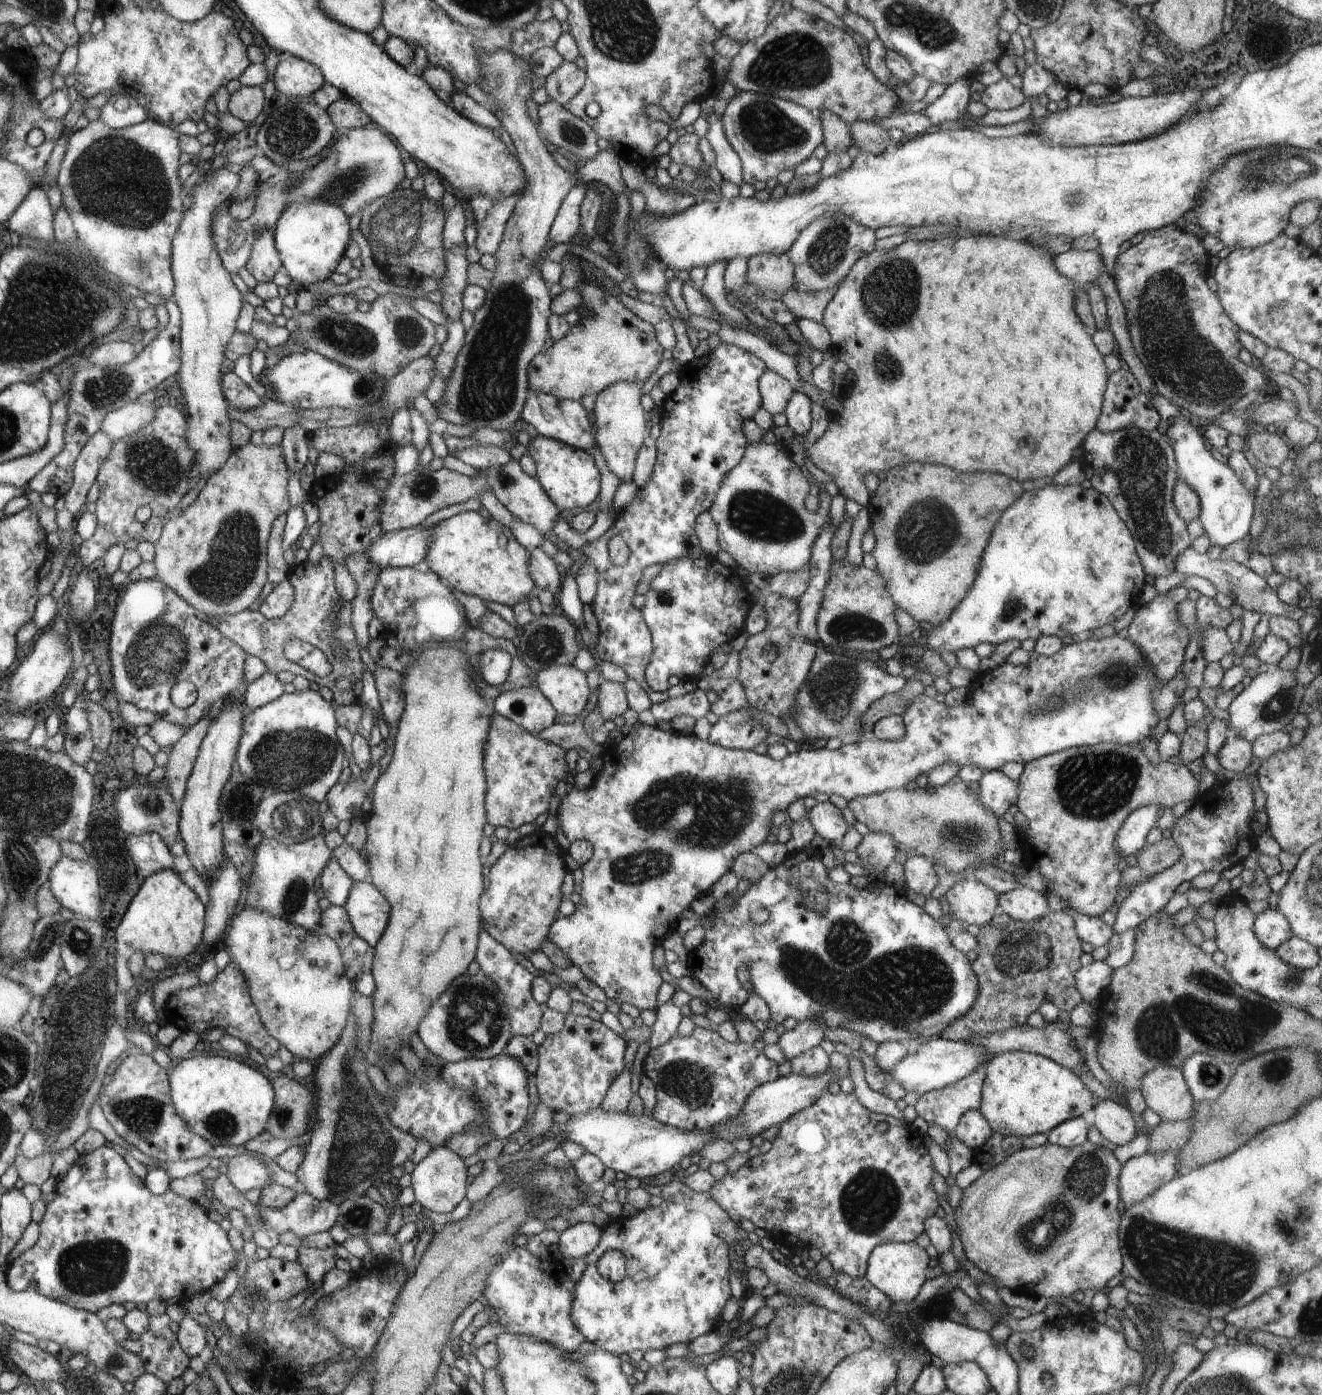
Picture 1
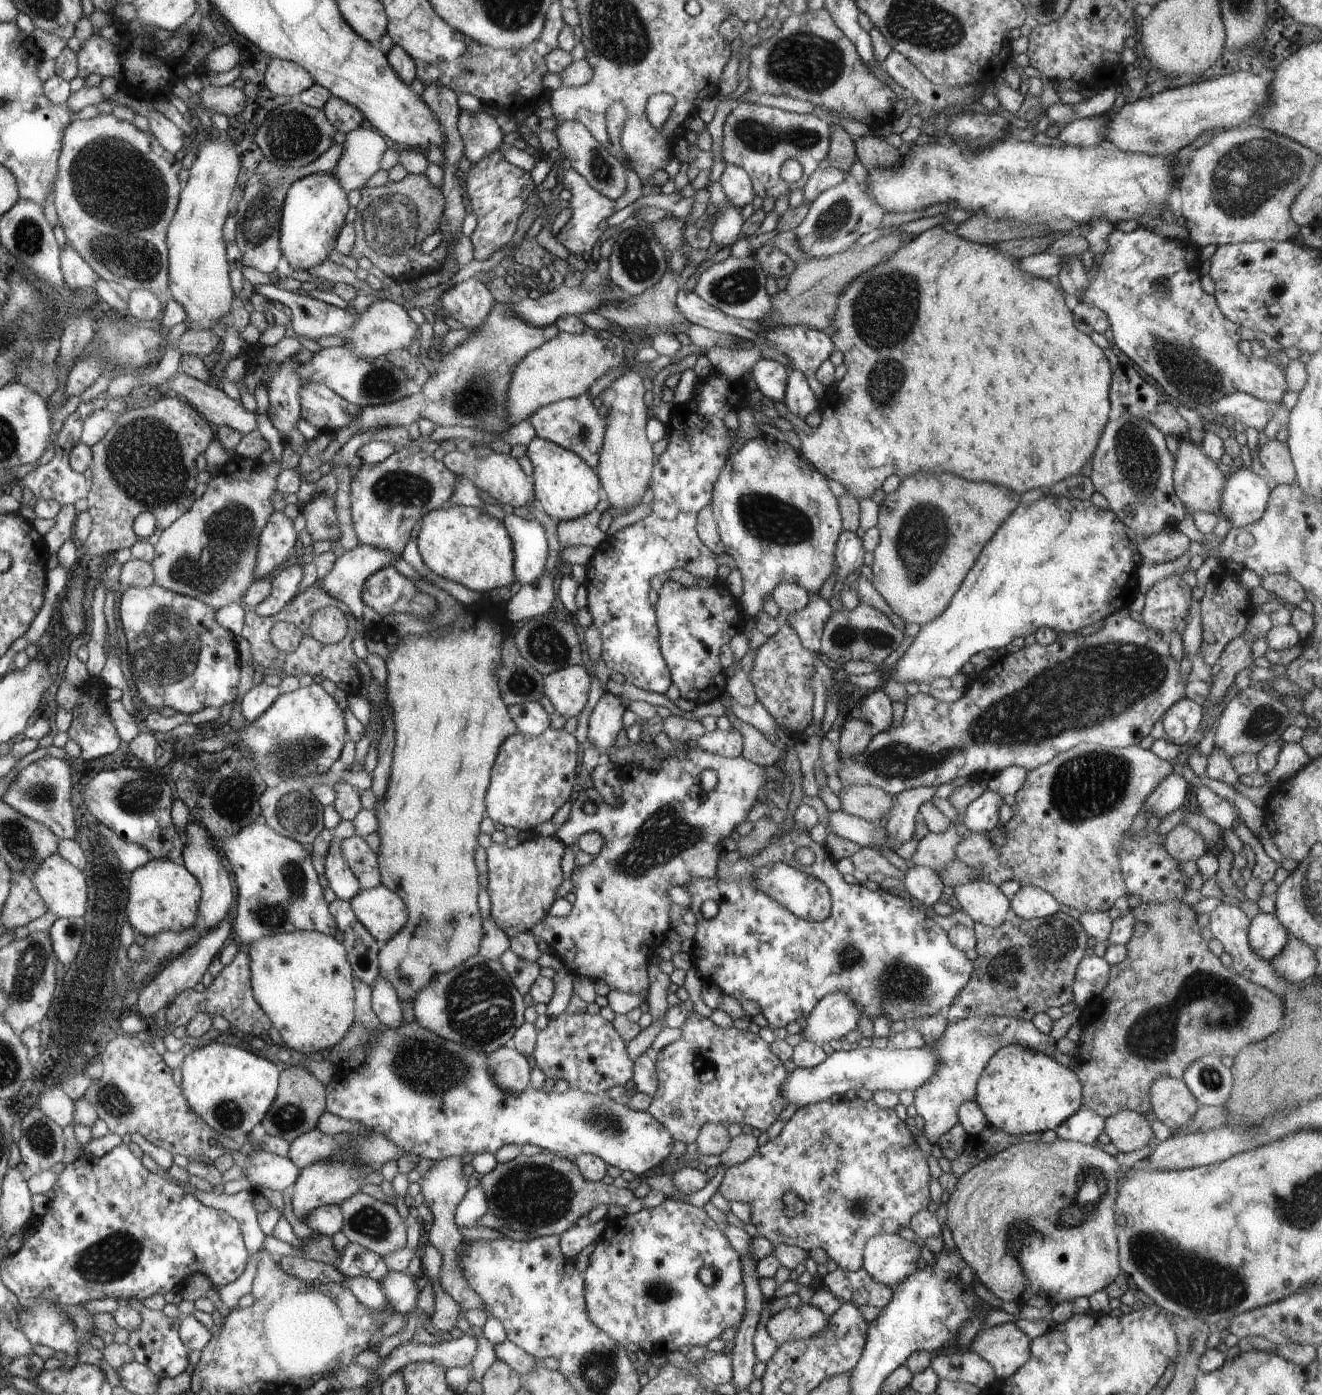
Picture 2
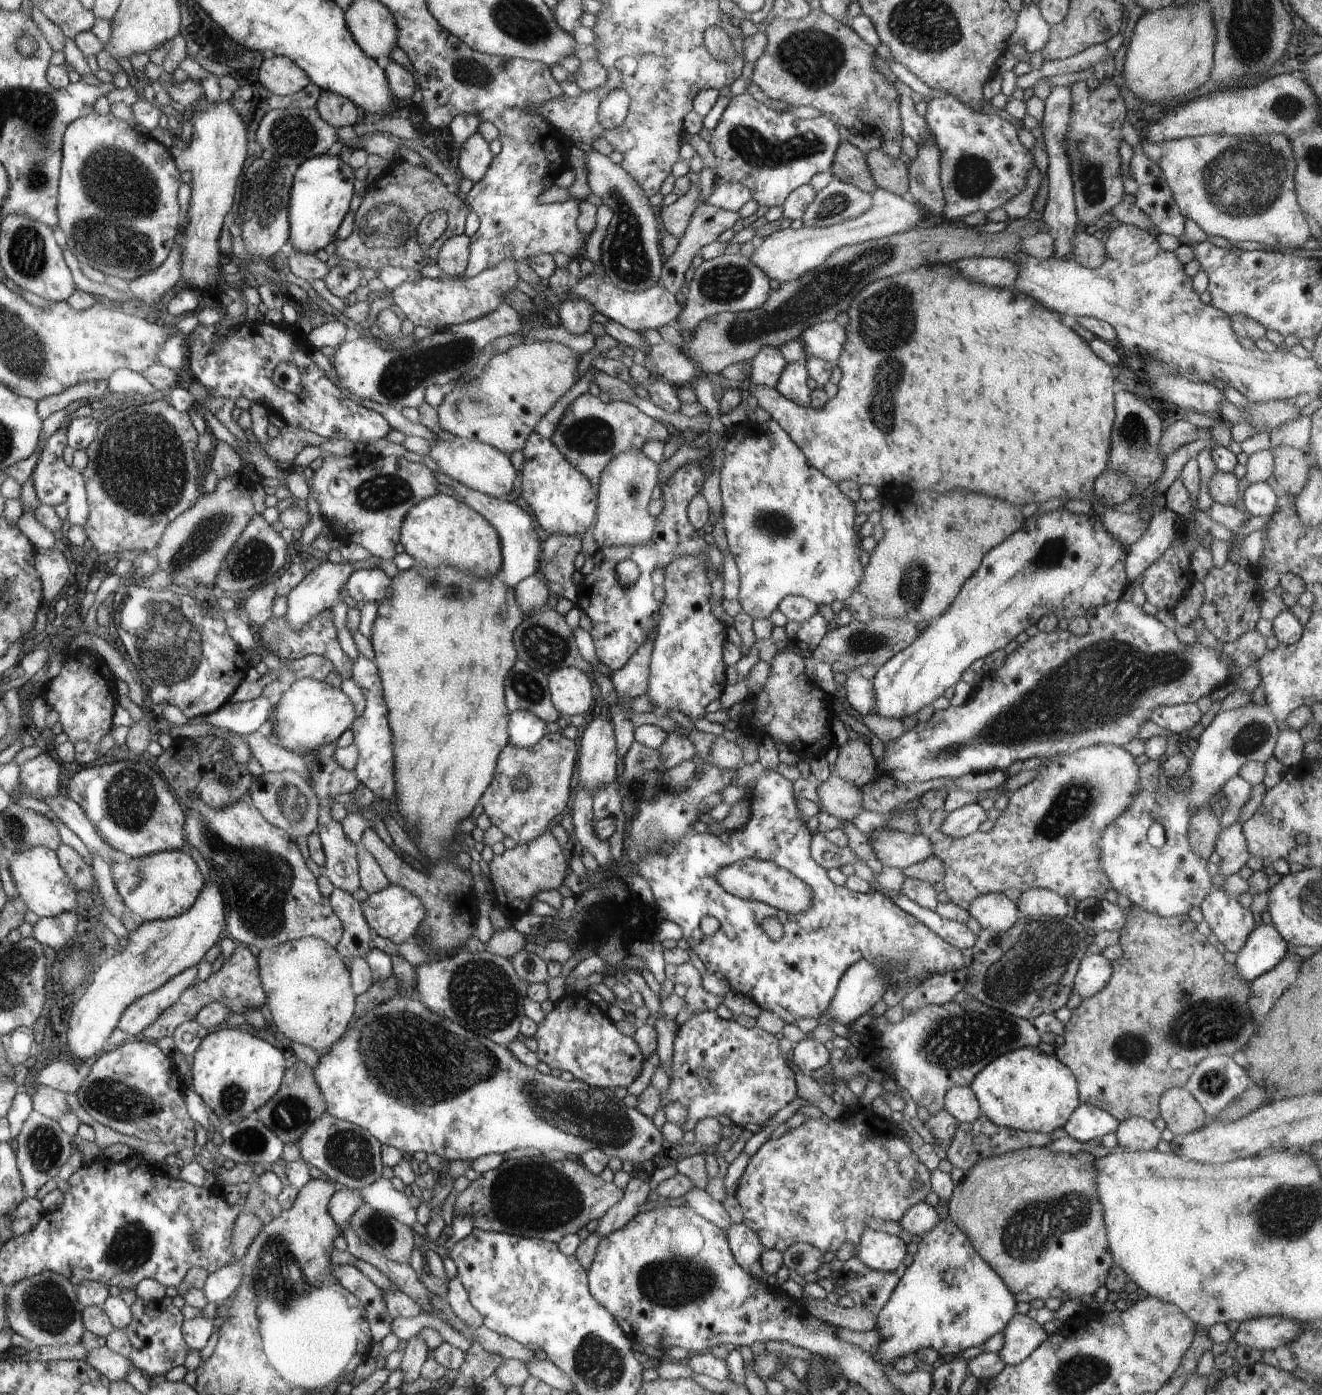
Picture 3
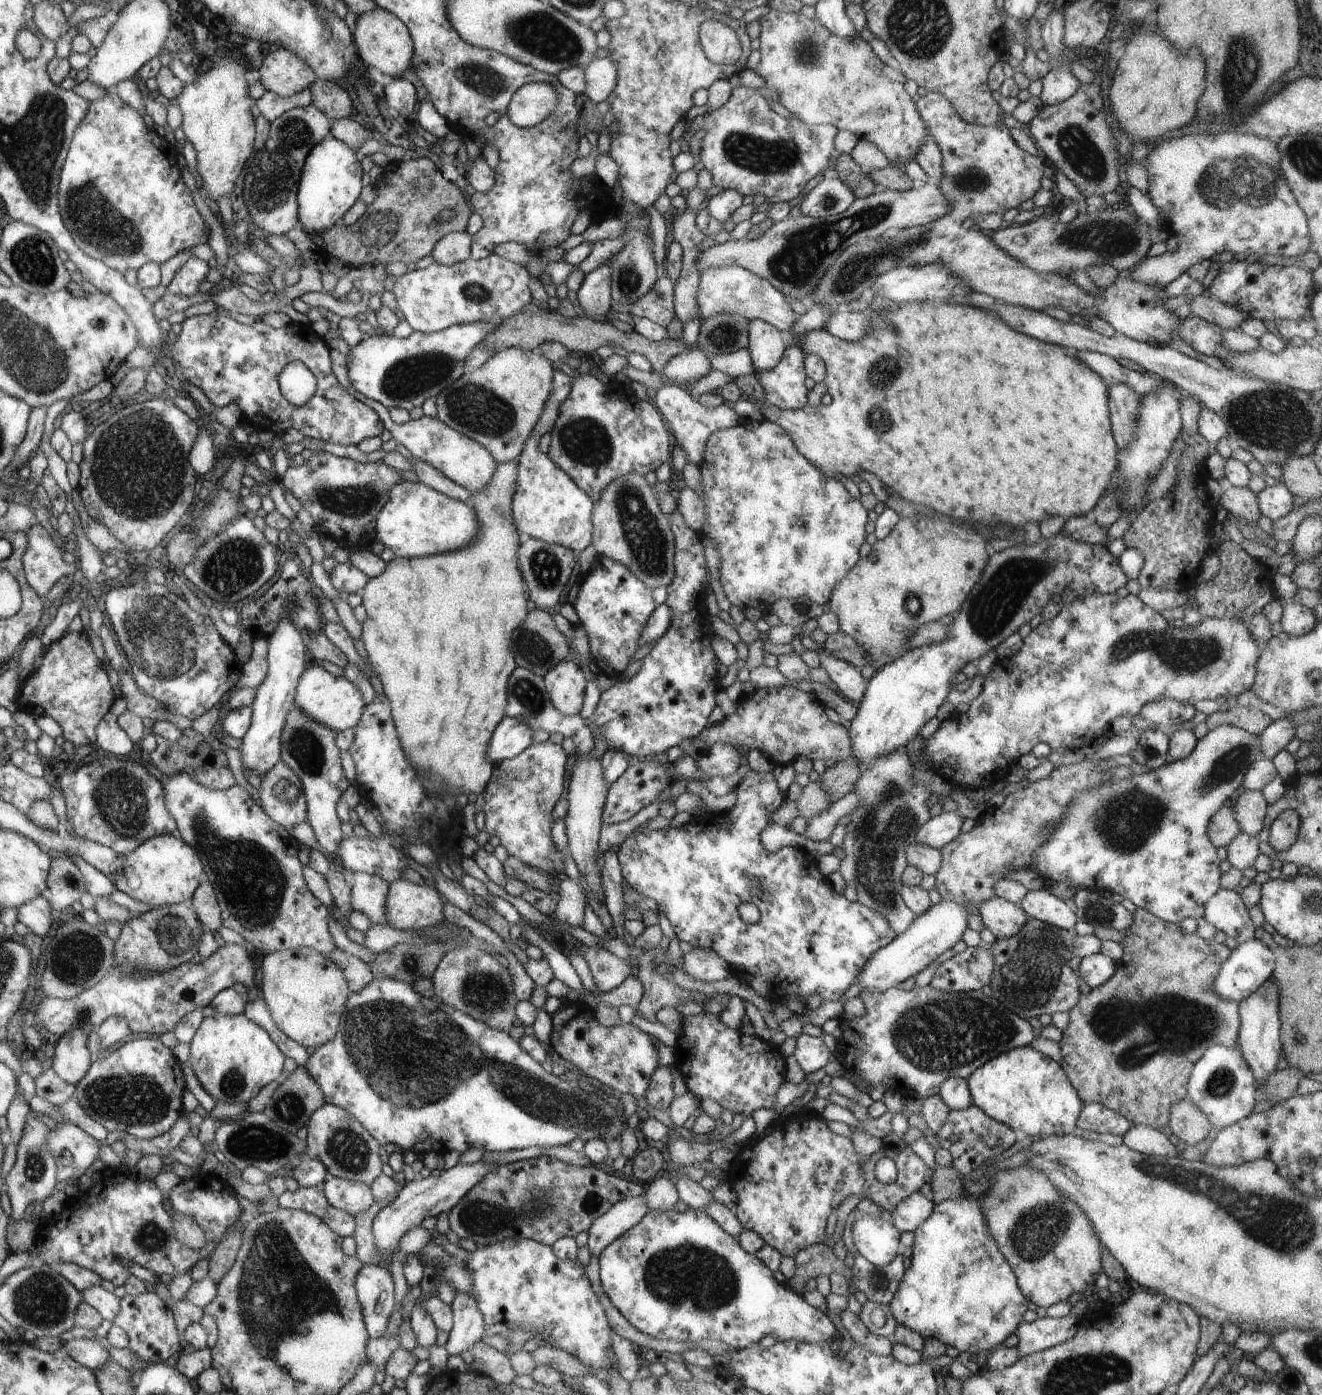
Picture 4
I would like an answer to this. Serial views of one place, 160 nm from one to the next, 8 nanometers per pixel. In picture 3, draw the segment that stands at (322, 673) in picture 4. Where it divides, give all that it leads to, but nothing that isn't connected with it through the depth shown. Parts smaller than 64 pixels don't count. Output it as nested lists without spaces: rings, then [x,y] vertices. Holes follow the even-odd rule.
[[[299,678],[275,701],[267,725],[271,727],[267,735],[283,751],[297,755],[314,753],[315,749],[336,743],[342,732],[351,728],[357,717],[352,699],[342,690],[311,678]]]

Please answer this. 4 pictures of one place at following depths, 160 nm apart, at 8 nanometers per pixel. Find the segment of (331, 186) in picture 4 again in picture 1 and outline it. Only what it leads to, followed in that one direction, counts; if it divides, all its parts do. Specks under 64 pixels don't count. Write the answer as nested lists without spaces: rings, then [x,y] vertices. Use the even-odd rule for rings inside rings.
[[[302,198],[287,204],[273,230],[281,266],[286,268],[292,280],[300,284],[314,284],[316,280],[326,280],[340,264],[344,250],[352,240],[350,230],[348,215],[334,202]]]

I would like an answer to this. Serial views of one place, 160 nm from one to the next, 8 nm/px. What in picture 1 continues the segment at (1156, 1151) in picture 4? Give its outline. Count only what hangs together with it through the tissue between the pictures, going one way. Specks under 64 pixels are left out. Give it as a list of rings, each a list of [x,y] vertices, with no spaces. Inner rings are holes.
[[[1102,1100],[1095,1107],[1093,1126],[1104,1139],[1117,1146],[1131,1142],[1139,1130],[1128,1106]]]

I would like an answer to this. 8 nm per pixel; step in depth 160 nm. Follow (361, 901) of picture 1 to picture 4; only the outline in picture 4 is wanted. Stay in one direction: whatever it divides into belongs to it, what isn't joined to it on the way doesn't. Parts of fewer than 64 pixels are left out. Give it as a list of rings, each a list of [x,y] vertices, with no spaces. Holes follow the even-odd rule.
[[[403,878],[389,884],[386,918],[388,918],[391,928],[400,931],[414,931],[435,926],[438,922],[445,922],[443,906],[442,894],[433,886],[425,883],[414,884]]]

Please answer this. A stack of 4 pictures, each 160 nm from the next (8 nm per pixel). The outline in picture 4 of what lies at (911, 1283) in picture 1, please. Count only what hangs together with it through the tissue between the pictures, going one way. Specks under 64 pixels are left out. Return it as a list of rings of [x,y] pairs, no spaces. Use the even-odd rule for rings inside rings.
[[[863,1215],[852,1224],[852,1238],[860,1256],[866,1258],[873,1266],[890,1264],[896,1254],[901,1253],[901,1233],[889,1221]]]

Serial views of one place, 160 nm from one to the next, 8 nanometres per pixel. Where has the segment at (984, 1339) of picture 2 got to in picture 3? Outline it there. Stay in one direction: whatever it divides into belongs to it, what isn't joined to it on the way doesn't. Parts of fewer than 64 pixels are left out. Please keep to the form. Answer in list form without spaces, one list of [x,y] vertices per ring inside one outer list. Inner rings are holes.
[[[1019,1313],[1003,1328],[1003,1333],[1004,1345],[997,1353],[1005,1365],[1012,1366],[1021,1363],[1050,1336],[1041,1324]]]

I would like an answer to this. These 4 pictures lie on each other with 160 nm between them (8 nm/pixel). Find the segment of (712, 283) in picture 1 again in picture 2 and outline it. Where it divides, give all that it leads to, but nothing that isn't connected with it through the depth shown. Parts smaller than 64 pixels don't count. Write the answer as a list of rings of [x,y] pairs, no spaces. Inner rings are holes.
[[[728,200],[725,202],[723,211],[717,218],[714,229],[712,230],[711,242],[719,250],[730,248],[739,239],[740,230],[742,230],[742,226],[745,223],[740,211],[740,207],[733,205]]]

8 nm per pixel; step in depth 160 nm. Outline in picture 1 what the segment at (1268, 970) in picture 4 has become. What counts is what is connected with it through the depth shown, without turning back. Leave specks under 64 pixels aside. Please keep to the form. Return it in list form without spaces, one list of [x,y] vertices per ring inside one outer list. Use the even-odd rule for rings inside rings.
[[[1274,908],[1255,917],[1253,930],[1256,938],[1260,940],[1260,944],[1272,950],[1278,949],[1293,936],[1286,916]]]

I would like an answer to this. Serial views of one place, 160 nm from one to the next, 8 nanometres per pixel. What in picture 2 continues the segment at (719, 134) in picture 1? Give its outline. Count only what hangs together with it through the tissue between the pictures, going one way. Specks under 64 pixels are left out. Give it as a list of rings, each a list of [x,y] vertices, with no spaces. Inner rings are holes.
[[[726,163],[721,179],[719,180],[722,191],[727,194],[728,201],[741,209],[747,206],[755,198],[756,192],[753,182],[743,168]]]

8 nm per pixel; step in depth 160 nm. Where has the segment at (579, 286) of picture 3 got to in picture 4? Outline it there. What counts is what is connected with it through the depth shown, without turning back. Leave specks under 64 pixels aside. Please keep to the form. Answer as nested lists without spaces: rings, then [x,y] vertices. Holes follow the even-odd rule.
[[[661,274],[652,286],[652,290],[646,296],[642,296],[640,300],[636,300],[634,304],[627,306],[625,311],[631,314],[635,320],[638,318],[649,319],[666,328],[676,317],[674,288],[674,282],[668,276]]]

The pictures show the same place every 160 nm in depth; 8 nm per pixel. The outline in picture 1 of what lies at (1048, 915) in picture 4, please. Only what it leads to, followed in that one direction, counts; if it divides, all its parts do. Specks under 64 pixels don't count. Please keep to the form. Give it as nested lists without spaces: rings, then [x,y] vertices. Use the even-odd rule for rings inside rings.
[[[1024,886],[1003,893],[998,898],[998,911],[1014,918],[1016,921],[1029,922],[1042,918],[1051,912],[1046,900],[1046,893],[1038,892]]]

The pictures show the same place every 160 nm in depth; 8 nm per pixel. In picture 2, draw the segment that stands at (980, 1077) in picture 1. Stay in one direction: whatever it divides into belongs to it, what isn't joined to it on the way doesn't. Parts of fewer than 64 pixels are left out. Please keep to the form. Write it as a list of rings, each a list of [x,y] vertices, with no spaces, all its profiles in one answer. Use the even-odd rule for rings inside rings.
[[[973,1016],[947,1023],[943,1036],[926,1045],[932,1045],[938,1055],[938,1068],[925,1085],[913,1092],[913,1104],[918,1116],[926,1121],[923,1131],[932,1144],[938,1143],[946,1132],[959,1124],[957,1113],[960,1106],[975,1101],[978,1079],[986,1068],[986,1063],[998,1050],[1020,1045],[1051,1057],[1057,1050],[1055,1040],[1050,1035],[1042,1034],[1031,1022],[1012,1017]]]

